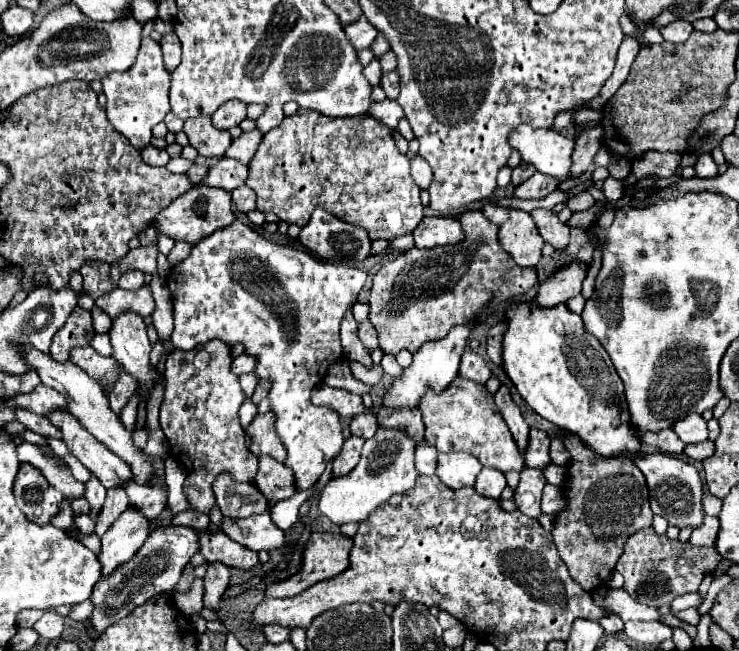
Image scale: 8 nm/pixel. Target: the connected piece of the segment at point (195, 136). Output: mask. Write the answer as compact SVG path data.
M189 118L185 120L185 134L189 144L201 156L223 156L231 146L231 136L225 130L217 130L211 124L211 118Z

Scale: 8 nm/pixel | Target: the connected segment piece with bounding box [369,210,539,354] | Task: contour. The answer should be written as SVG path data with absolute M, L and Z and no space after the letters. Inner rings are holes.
M481 210L463 212L459 216L461 226L465 230L465 238L453 246L439 246L439 248L411 248L393 262L387 262L373 278L371 288L371 312L369 320L379 334L379 348L385 354L397 354L399 350L407 348L409 352L417 352L423 342L443 338L453 326L481 326L487 318L497 310L497 306L511 302L513 298L529 292L539 280L535 268L521 268L499 244L499 226L489 222Z

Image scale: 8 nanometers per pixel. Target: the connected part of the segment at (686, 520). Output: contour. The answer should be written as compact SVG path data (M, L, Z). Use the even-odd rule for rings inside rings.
M649 454L649 456L637 458L635 464L647 478L653 514L663 516L671 526L677 526L679 530L683 530L683 528L695 530L703 524L703 518L705 518L703 482L693 464L687 464L687 462L679 460L677 456L669 456L669 454Z

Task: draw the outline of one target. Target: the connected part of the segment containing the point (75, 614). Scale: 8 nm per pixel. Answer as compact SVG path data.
M85 600L83 604L73 606L69 618L73 618L73 620L85 620L85 618L91 616L91 612L93 612L93 602L91 600Z

